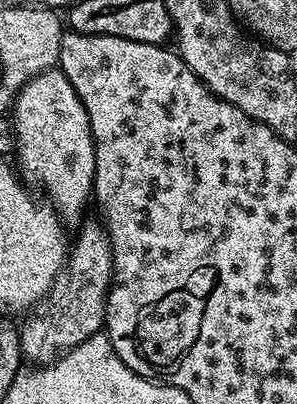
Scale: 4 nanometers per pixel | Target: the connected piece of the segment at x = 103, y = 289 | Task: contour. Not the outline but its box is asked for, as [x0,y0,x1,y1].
[19,219,113,365]

